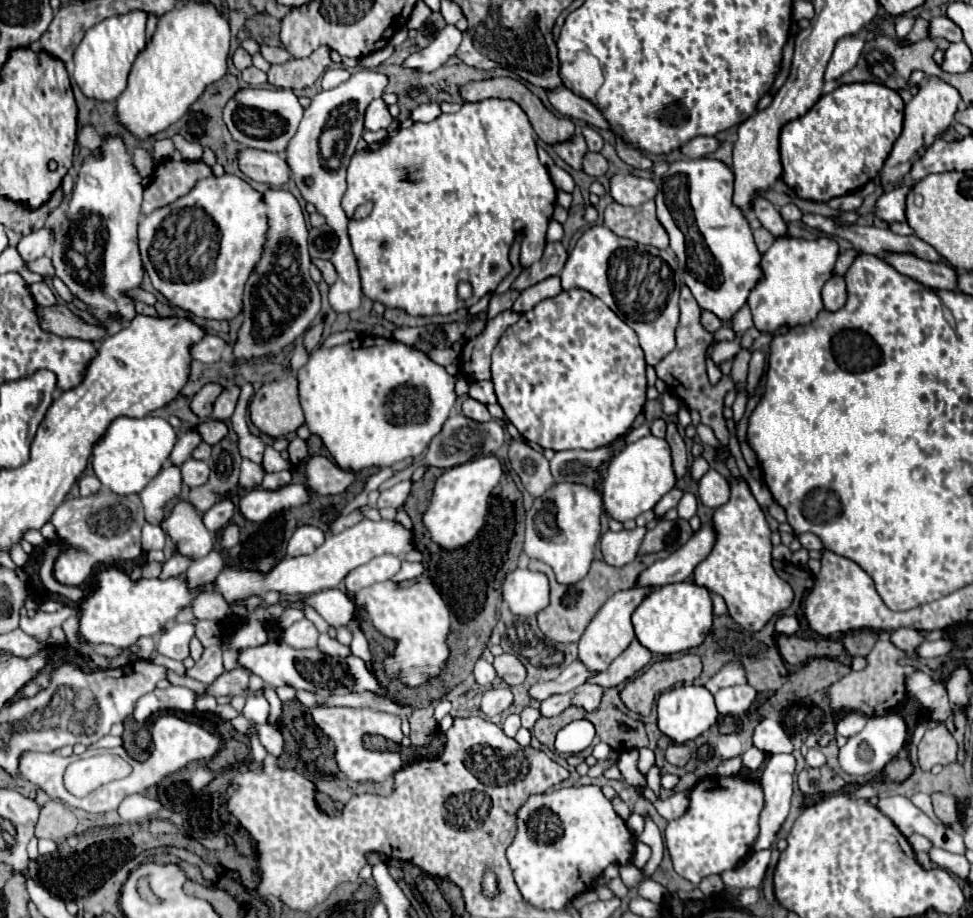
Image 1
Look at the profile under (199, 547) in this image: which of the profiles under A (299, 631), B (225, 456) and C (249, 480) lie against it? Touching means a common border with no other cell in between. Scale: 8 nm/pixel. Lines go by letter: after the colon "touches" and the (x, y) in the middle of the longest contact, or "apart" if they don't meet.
A: apart
B: touches (194, 507)
C: apart

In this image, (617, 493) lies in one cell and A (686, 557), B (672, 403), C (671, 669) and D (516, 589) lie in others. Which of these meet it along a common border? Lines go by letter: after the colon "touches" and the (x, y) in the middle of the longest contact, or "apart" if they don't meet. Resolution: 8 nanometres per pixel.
A: apart
B: apart
C: apart
D: apart

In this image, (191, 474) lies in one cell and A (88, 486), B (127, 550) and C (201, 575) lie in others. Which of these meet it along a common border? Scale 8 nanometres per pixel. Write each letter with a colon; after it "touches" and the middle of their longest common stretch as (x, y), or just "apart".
A: apart
B: apart
C: apart

